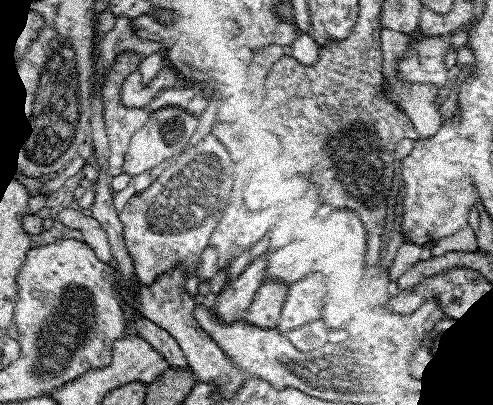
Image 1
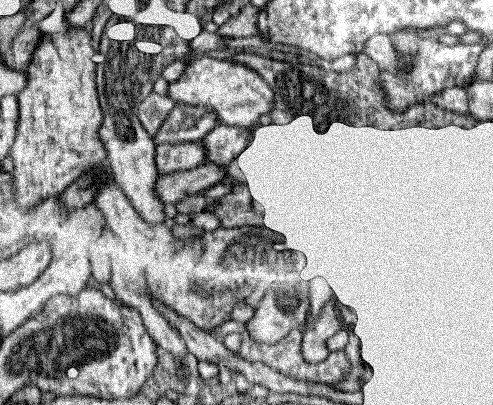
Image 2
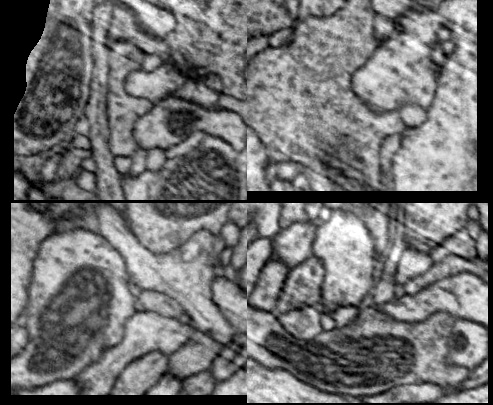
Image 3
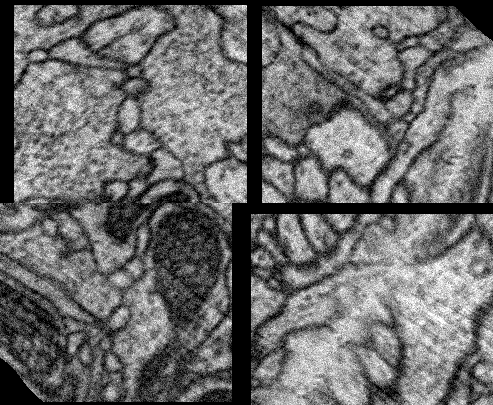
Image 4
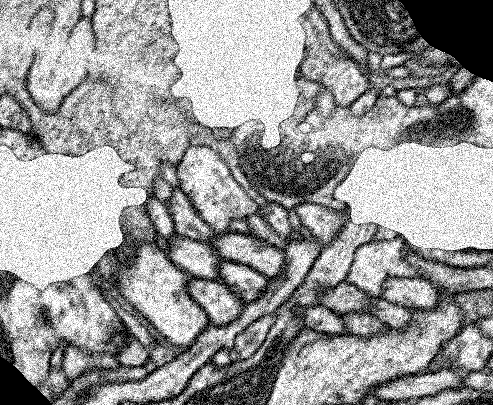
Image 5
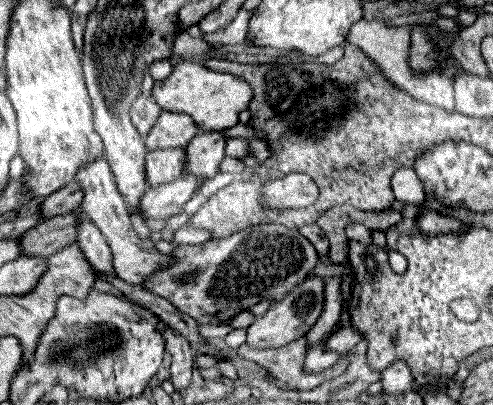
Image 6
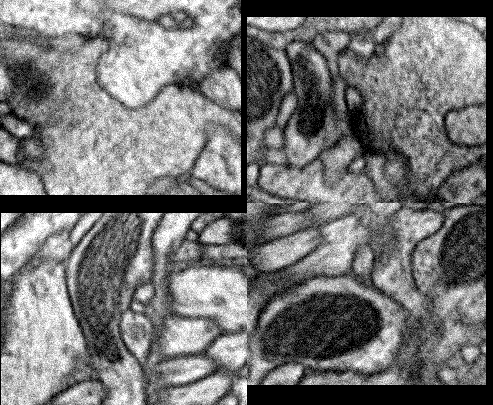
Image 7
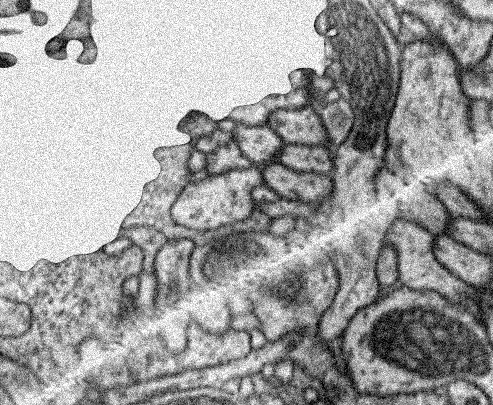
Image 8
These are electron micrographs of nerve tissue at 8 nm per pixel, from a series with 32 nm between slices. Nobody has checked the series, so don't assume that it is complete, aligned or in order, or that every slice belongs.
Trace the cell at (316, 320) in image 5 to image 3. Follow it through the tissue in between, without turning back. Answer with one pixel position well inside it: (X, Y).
(230, 360)

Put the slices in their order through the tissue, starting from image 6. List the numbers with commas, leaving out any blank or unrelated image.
6, 1, 2, 3, 8, 7, 4, 5

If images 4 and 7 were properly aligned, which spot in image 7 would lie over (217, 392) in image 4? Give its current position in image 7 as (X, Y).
(368, 305)

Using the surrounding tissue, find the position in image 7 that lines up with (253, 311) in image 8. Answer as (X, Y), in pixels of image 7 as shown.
(257, 143)

